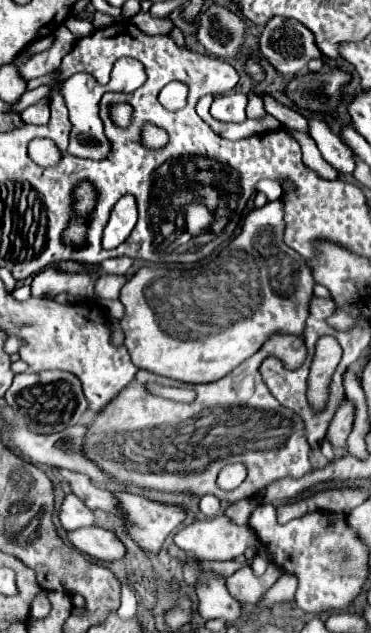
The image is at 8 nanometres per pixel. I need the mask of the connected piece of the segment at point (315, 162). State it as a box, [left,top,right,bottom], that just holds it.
[291,132,339,180]

